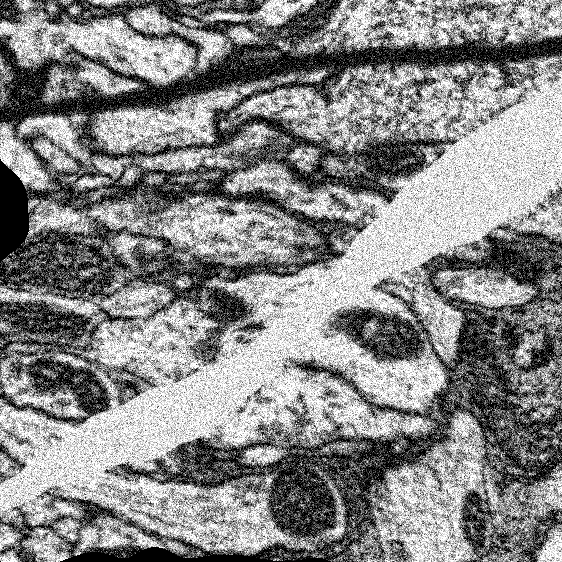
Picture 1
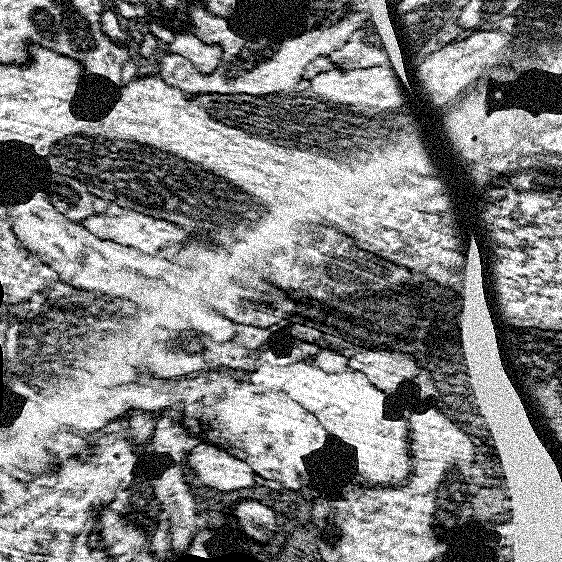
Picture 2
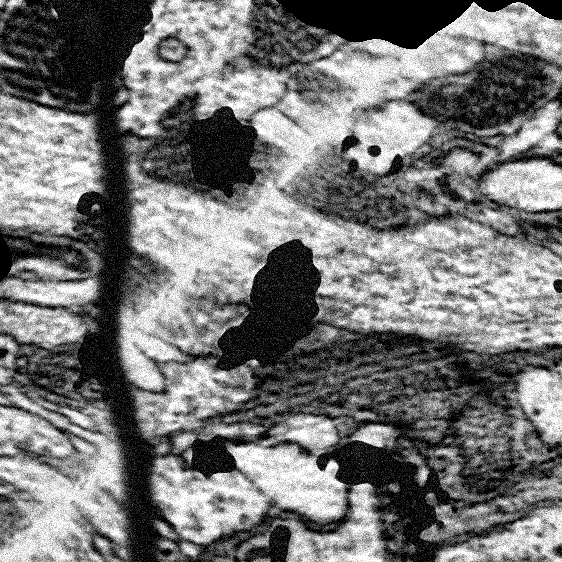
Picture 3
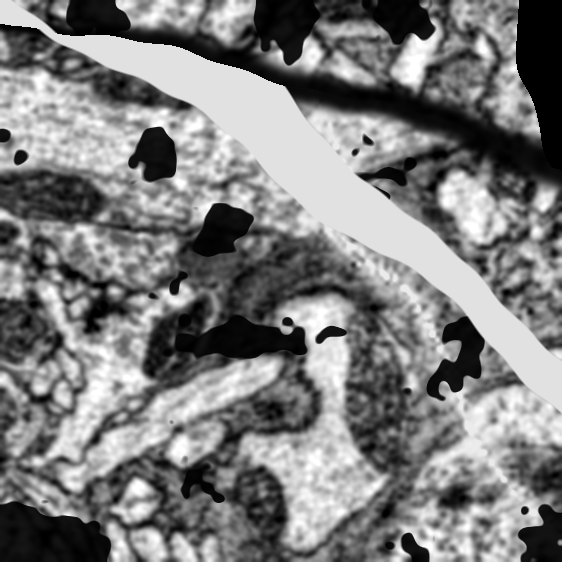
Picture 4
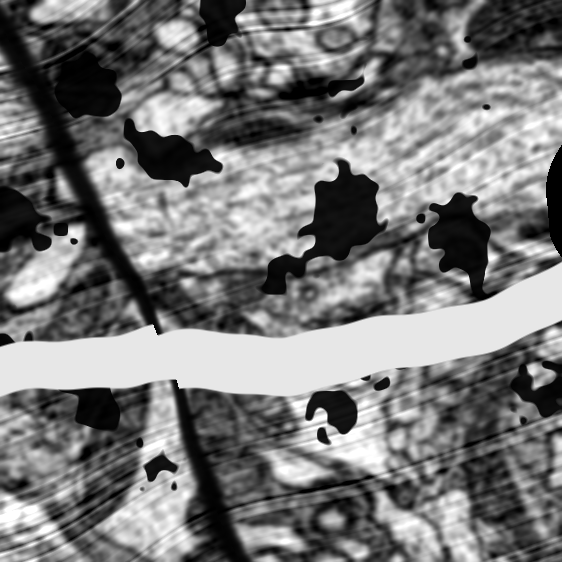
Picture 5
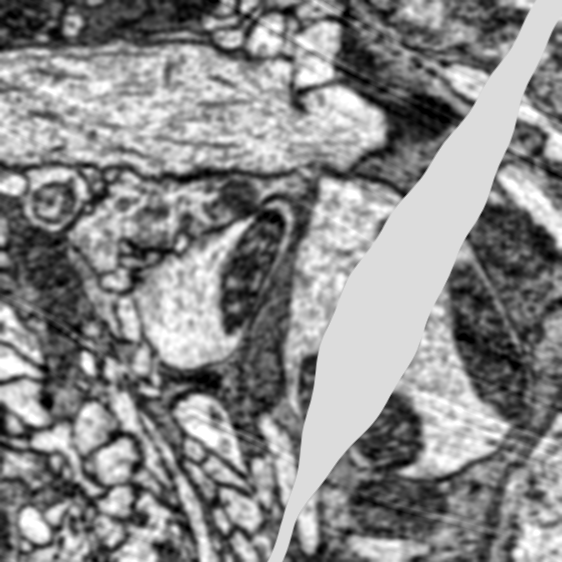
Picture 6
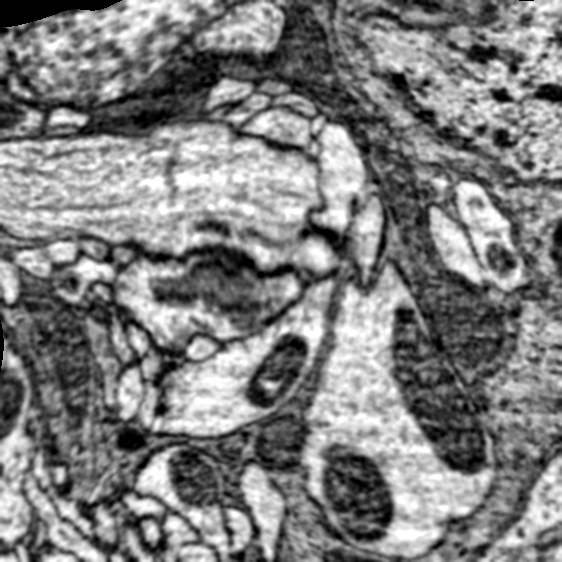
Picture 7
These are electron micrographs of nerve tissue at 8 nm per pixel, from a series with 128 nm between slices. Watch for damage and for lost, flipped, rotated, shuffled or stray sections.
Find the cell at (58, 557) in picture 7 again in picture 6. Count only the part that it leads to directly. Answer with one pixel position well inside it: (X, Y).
(116, 463)

